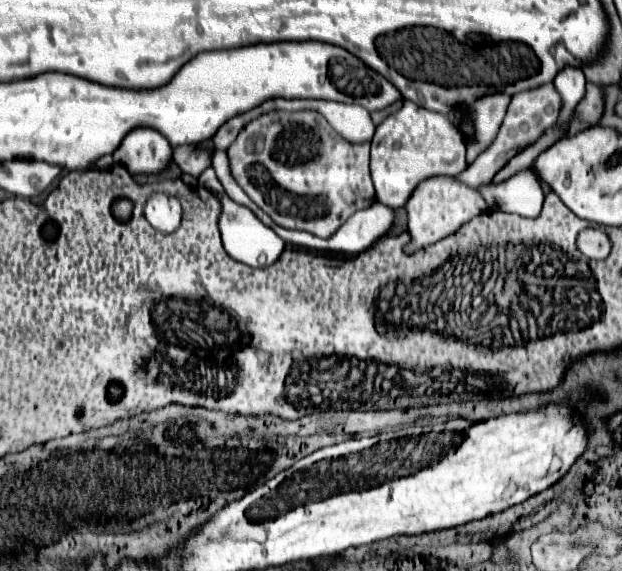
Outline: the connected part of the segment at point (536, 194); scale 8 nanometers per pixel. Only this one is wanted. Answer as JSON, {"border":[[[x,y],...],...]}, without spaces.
{"border":[[[523,169],[501,183],[483,183],[477,187],[481,197],[491,209],[517,213],[521,217],[535,219],[541,213],[543,189],[529,169]]]}

